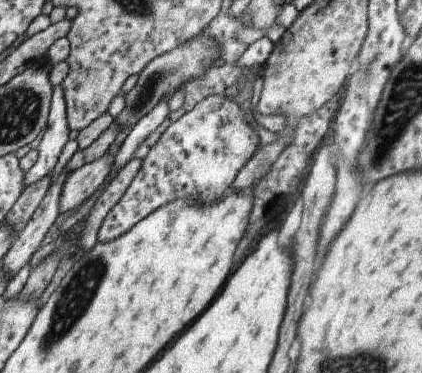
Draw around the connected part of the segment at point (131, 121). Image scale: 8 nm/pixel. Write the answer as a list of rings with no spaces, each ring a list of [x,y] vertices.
[[[200,32],[192,39],[184,41],[176,49],[156,57],[138,74],[138,83],[125,95],[126,106],[117,116],[118,121],[120,121],[120,130],[126,125],[136,125],[136,121],[140,121],[146,113],[150,113],[158,105],[162,97],[171,95],[178,87],[183,86],[190,79],[198,77],[200,73],[206,73],[206,70],[210,69],[210,67],[222,66],[224,63],[216,39],[204,32]]]

